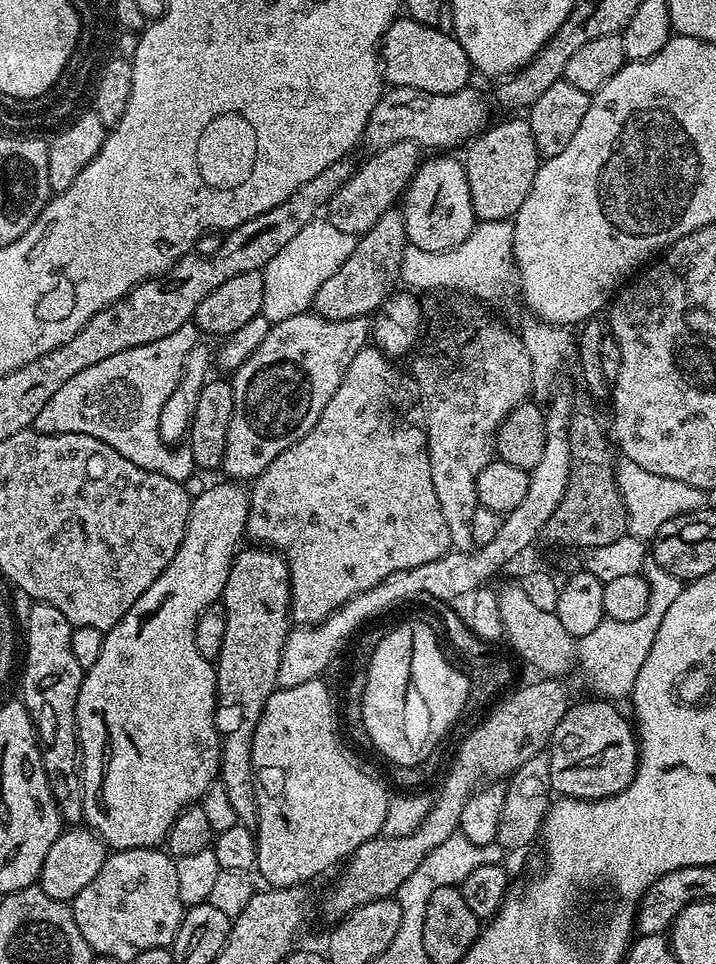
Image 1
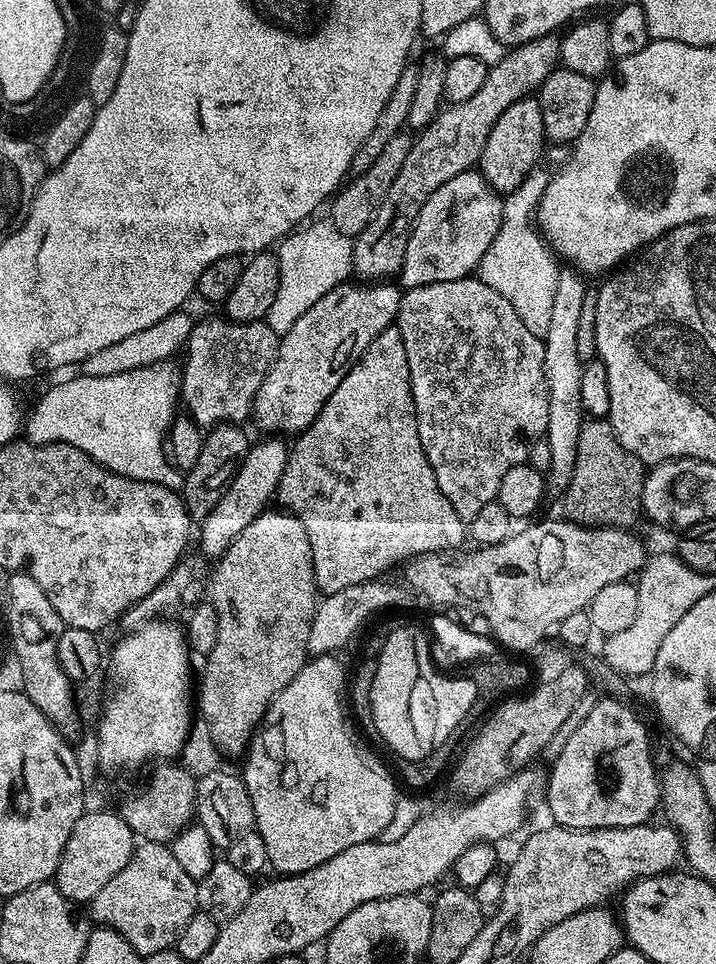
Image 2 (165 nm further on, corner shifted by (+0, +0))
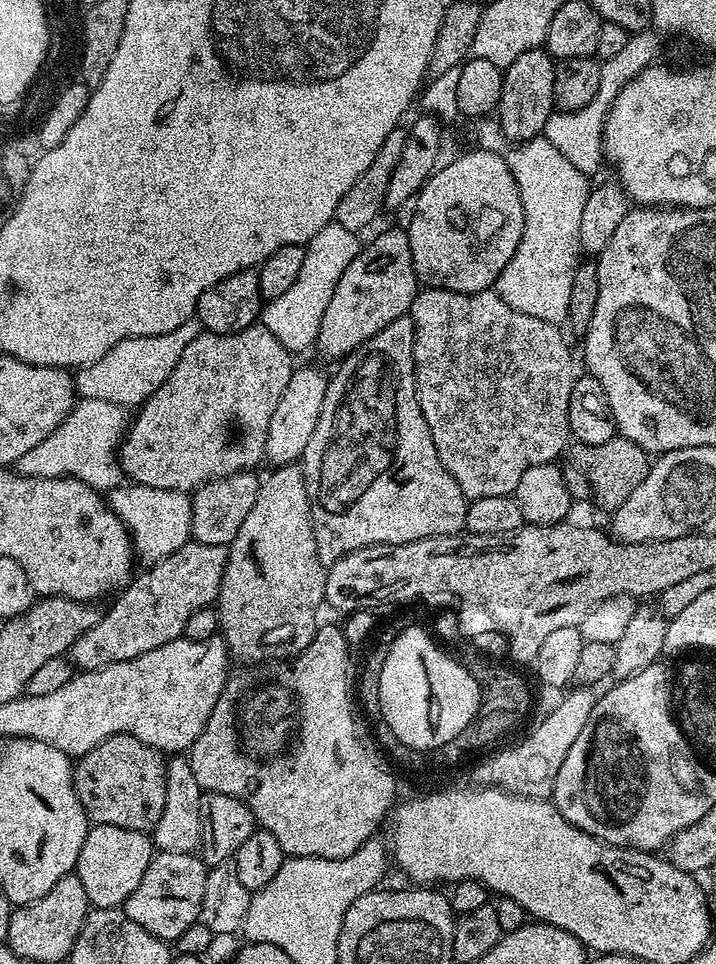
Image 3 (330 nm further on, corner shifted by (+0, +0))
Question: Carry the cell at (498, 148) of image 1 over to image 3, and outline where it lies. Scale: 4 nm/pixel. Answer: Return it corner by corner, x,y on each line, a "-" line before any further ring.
543,47
526,50
514,58
509,68
503,69
502,98
498,109
498,123
502,134
512,144
521,144
541,135
546,118
554,111
554,74
557,61

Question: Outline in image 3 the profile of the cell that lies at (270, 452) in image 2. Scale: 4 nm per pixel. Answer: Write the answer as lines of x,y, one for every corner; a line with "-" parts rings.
293,367
290,382
286,382
286,390
282,390
282,398
278,398
278,406
274,414
270,414
270,430
266,430
264,460
272,466
295,464
304,455
306,442
314,434
314,426
318,426
318,414
322,414
322,402
326,402
326,390
329,377
324,376
320,368

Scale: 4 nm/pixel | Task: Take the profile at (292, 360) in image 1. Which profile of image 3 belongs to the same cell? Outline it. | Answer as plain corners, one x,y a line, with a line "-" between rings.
403,227
388,228
380,232
372,241
361,247
359,254
346,266
326,314
322,314
322,326
318,326
315,351
324,356
343,358
349,356
360,344
365,344
378,330
390,326
394,318
409,315
418,291
418,281
414,262
408,245
408,234

